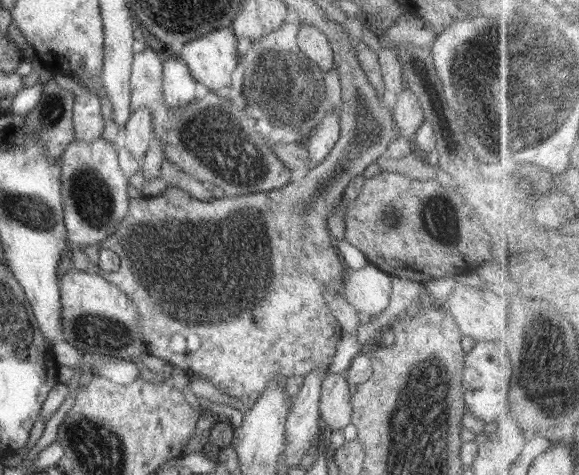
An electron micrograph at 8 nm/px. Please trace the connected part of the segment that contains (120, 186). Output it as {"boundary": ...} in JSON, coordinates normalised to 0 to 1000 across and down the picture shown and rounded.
{"boundary":[[[168,291],[157,299],[128,295],[105,326],[105,419],[117,505],[131,520],[164,516],[195,493],[206,465],[225,446],[225,415],[219,389],[225,373],[216,371],[202,335],[204,309],[192,299]]]}

